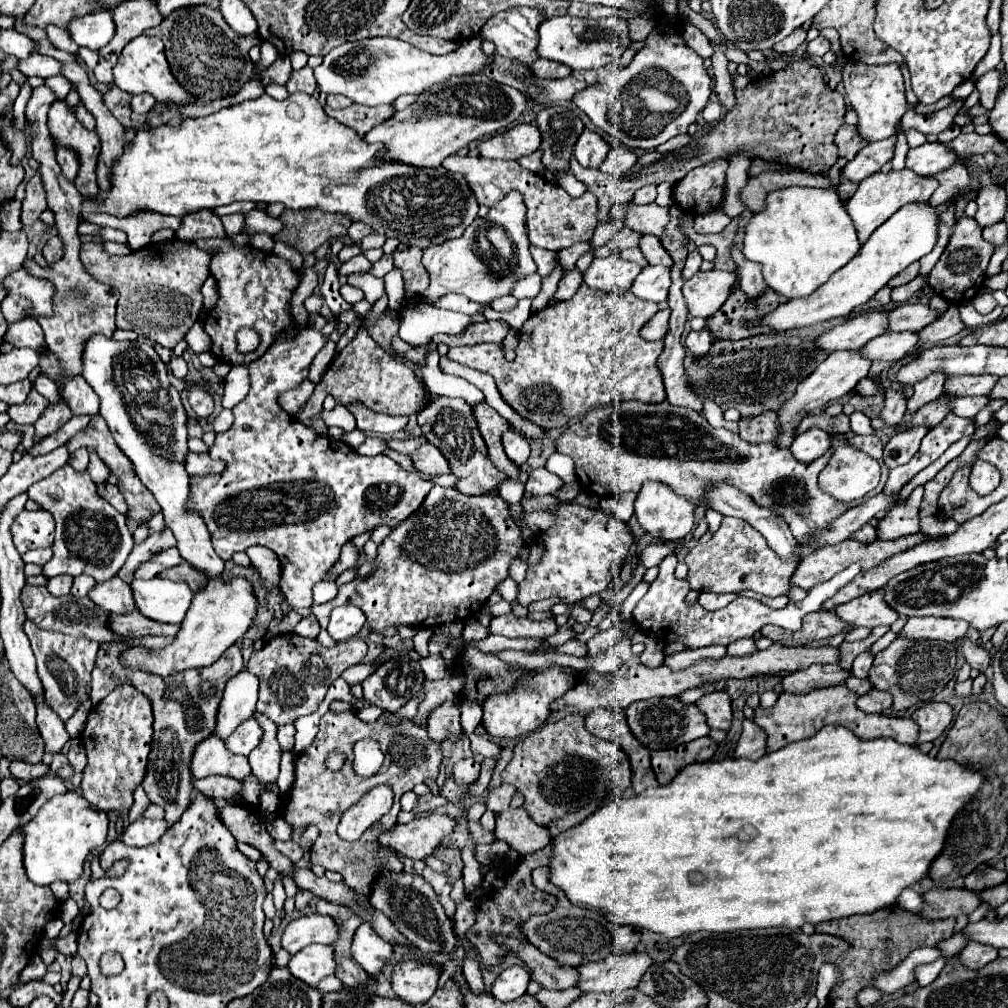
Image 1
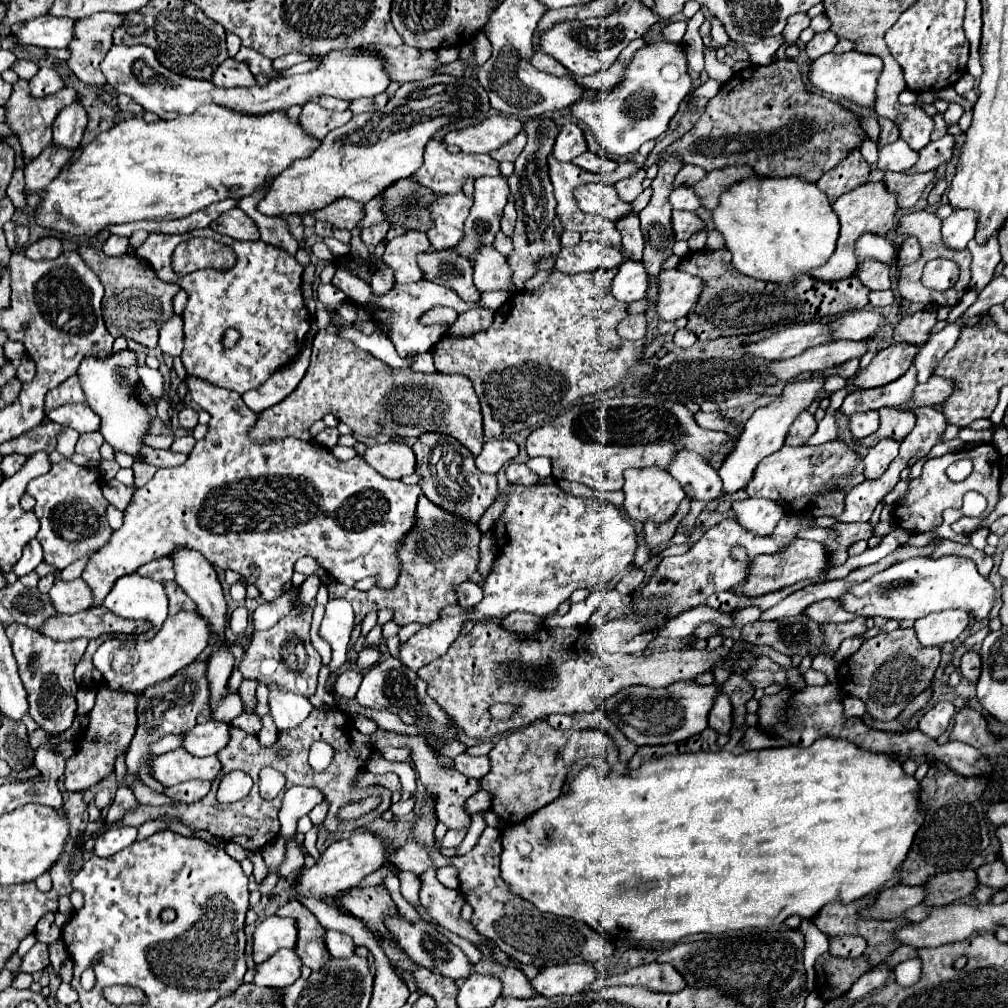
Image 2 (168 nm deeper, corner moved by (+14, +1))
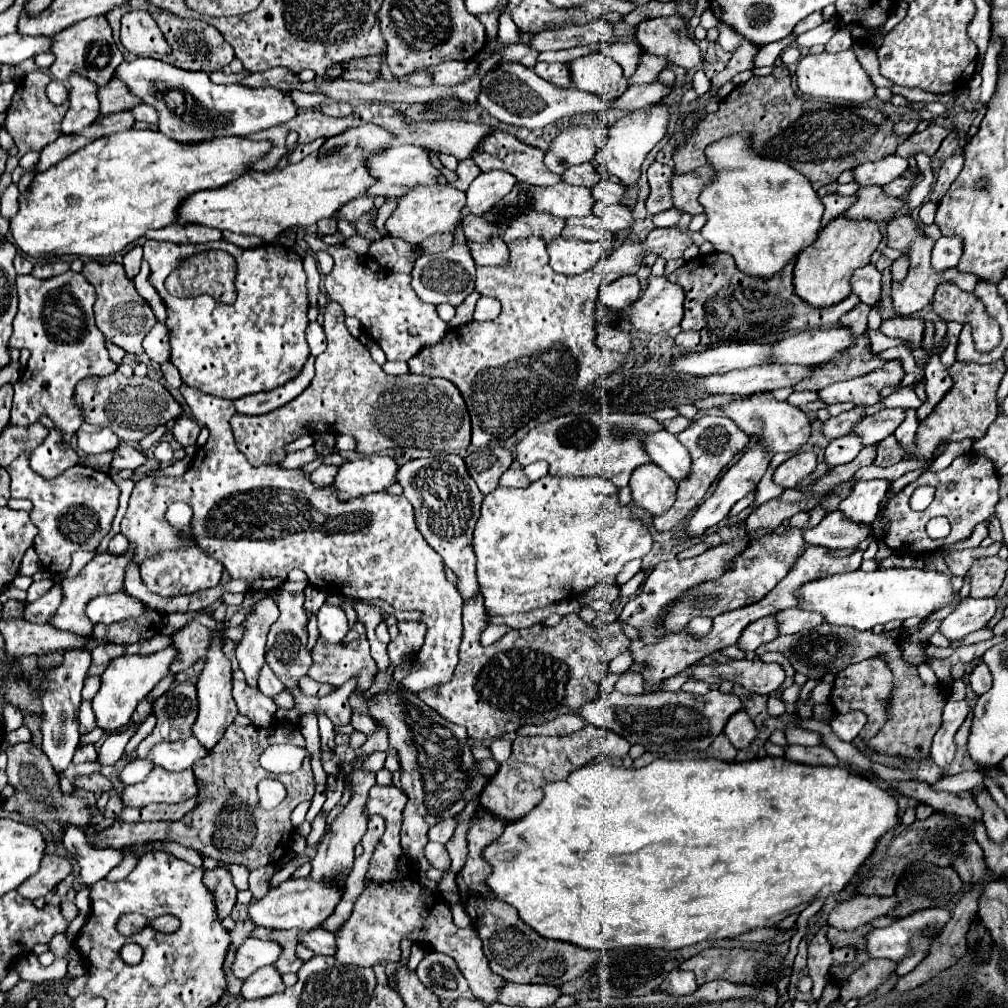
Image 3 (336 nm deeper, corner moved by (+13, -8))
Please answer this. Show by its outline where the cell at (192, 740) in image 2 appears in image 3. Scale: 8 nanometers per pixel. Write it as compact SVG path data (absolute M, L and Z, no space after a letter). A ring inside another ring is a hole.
M191 736L187 740L177 740L177 742L163 742L157 744L151 752L149 752L149 760L155 766L163 766L165 770L185 770L191 768L197 760L205 758L209 754L209 750L205 750L205 746L201 746L201 742Z

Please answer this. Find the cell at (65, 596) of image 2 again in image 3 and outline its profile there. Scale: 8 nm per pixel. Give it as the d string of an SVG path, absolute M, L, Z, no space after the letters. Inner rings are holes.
M53 584L53 588L41 596L39 600L35 600L33 604L27 602L25 608L25 620L27 622L35 622L35 624L45 624L51 620L51 616L57 612L57 606L63 600L63 590L61 584Z

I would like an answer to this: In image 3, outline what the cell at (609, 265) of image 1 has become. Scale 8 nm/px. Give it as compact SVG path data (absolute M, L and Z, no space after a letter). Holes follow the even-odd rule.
M561 236L547 246L547 252L551 268L565 276L583 274L605 256L605 248L599 242L565 240Z

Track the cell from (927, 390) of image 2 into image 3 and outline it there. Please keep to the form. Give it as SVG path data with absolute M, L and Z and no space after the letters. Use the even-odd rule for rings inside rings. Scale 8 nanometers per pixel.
M885 408L873 416L867 416L863 422L859 422L859 426L853 428L853 432L861 434L865 446L871 446L891 436L893 430L897 430L897 426L903 420L905 420L905 408Z

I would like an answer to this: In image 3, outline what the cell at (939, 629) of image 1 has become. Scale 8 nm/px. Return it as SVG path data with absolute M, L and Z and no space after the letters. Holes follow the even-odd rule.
M963 598L961 604L941 622L939 630L951 642L965 638L967 634L983 628L995 614L995 600L993 598Z

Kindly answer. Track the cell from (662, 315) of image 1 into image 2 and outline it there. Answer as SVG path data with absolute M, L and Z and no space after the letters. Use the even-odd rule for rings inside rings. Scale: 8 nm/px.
M628 315L624 321L620 321L616 333L622 339L630 339L630 341L642 339L646 333L646 317L644 315Z

